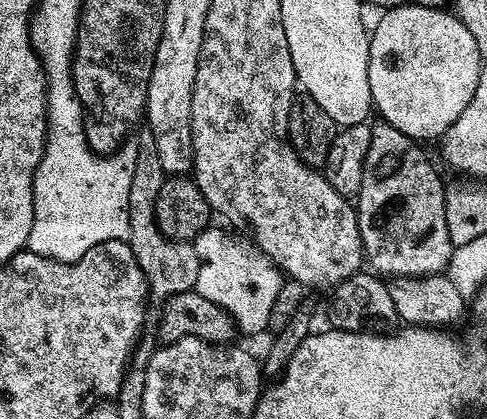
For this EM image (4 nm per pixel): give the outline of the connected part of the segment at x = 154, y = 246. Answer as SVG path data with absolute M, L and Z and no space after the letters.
M142 128L136 139L136 145L140 153L130 189L130 237L128 241L146 277L149 297L153 301L155 298L155 303L161 304L180 292L194 289L198 275L198 254L194 251L193 245L172 242L159 232L154 222L154 205L156 196L160 196L164 175L162 167L158 165L158 153L154 147L154 137L150 135L149 129Z

